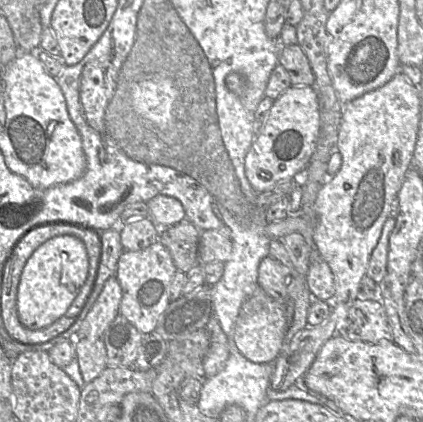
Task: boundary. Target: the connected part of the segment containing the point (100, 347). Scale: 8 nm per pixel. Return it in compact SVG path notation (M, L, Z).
M75 339L76 359L85 383L98 377L108 366L107 351L102 339Z

